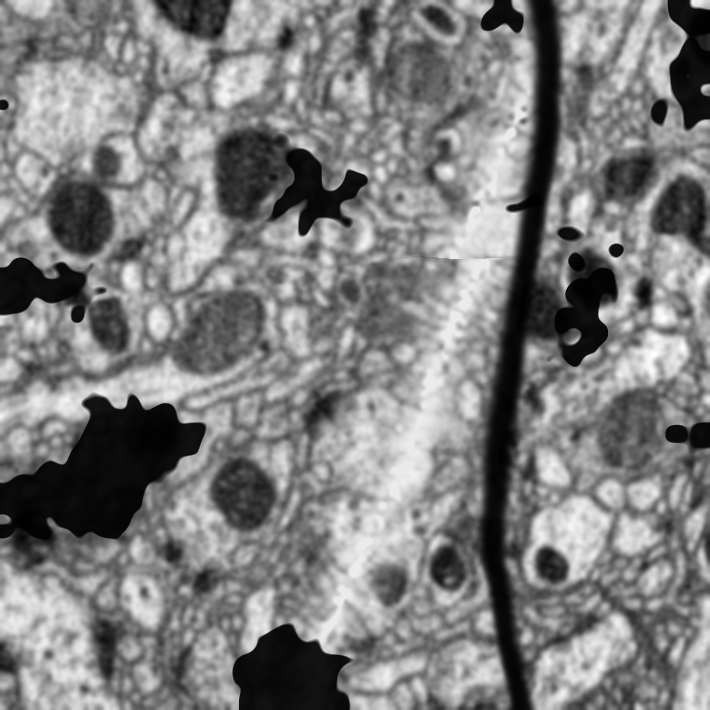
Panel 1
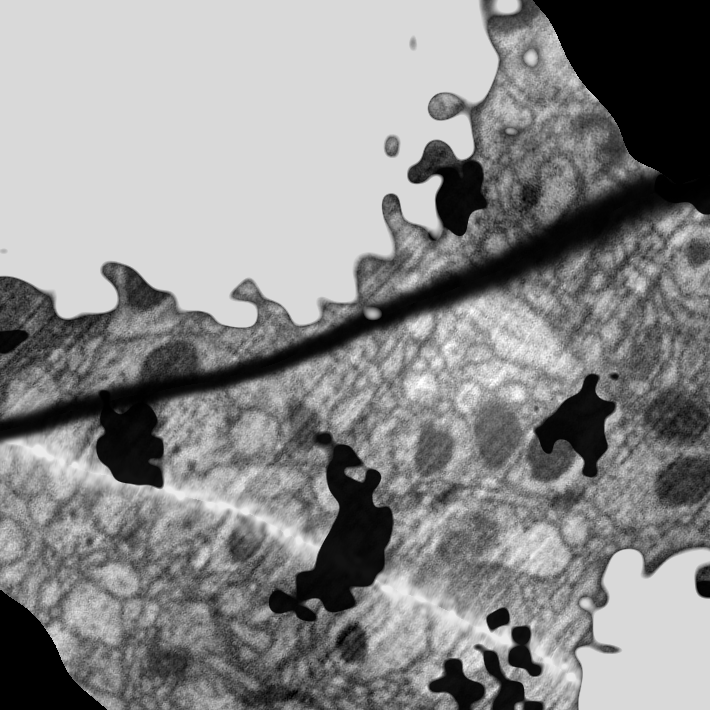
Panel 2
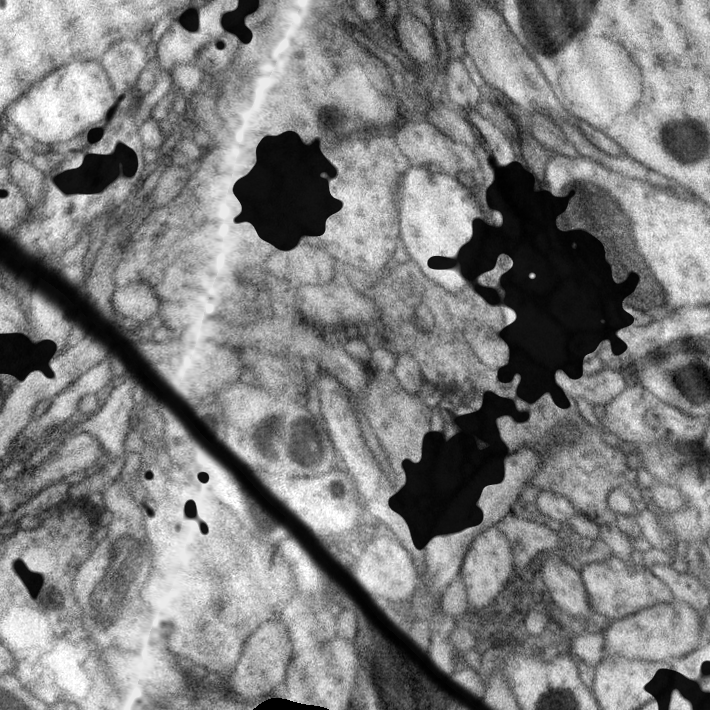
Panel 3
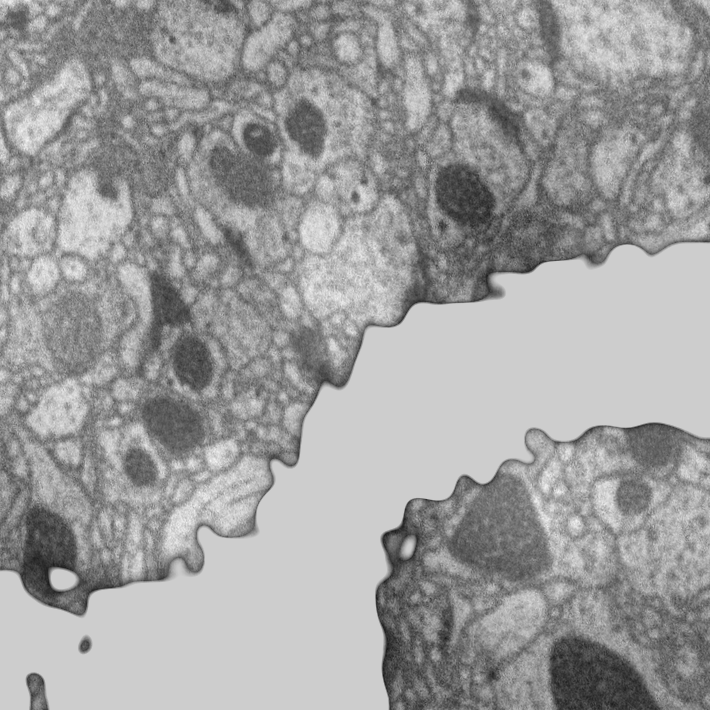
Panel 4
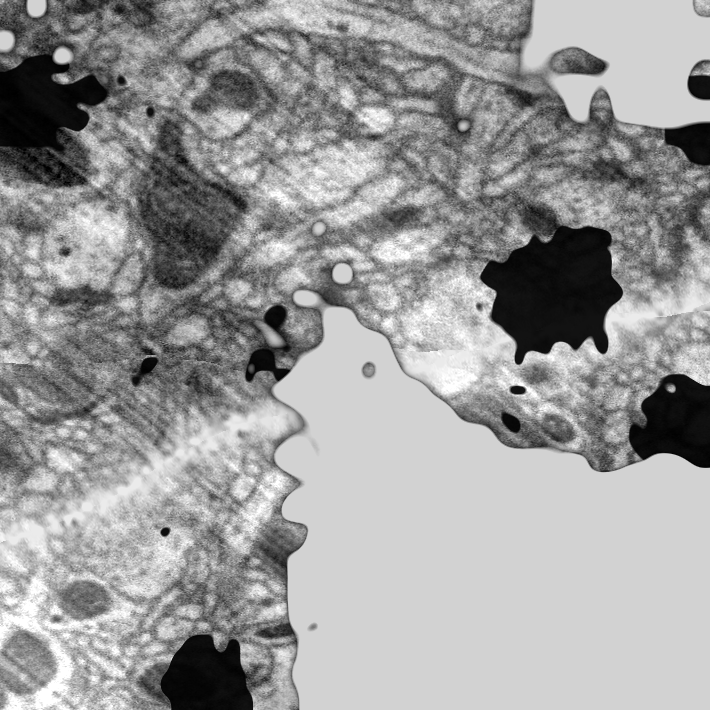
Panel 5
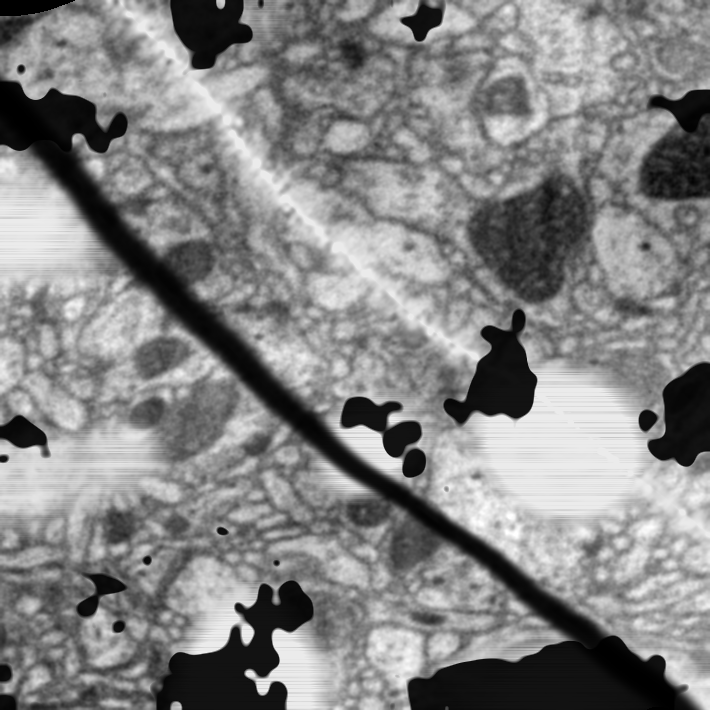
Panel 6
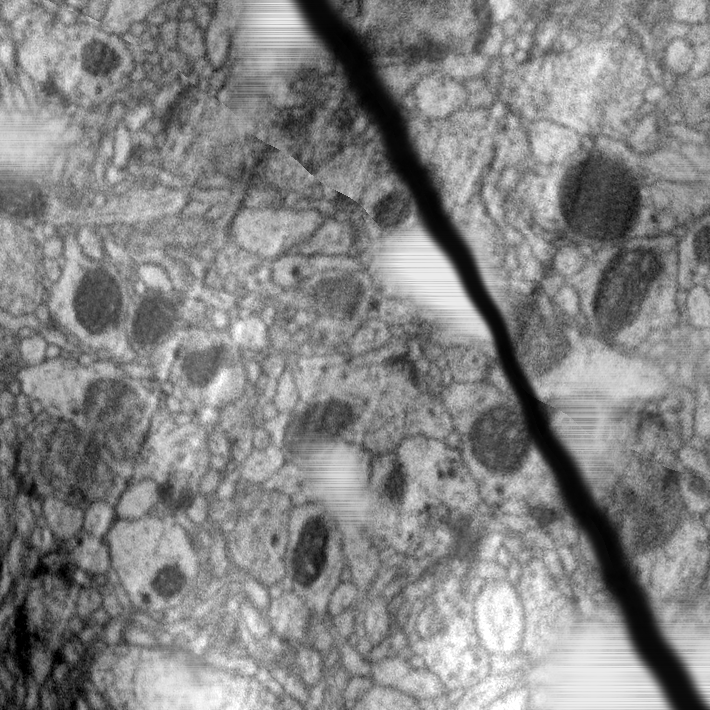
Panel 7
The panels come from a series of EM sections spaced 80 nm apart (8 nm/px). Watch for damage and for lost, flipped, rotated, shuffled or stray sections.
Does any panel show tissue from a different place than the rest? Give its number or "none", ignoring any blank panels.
3

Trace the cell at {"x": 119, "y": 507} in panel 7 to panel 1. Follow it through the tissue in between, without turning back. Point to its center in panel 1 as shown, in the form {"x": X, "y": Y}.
{"x": 550, "y": 469}

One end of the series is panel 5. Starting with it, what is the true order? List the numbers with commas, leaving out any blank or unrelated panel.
5, 6, 4, 1, 2, 7

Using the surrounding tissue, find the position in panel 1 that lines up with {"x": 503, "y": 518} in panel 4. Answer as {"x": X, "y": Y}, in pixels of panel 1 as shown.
{"x": 239, "y": 177}

